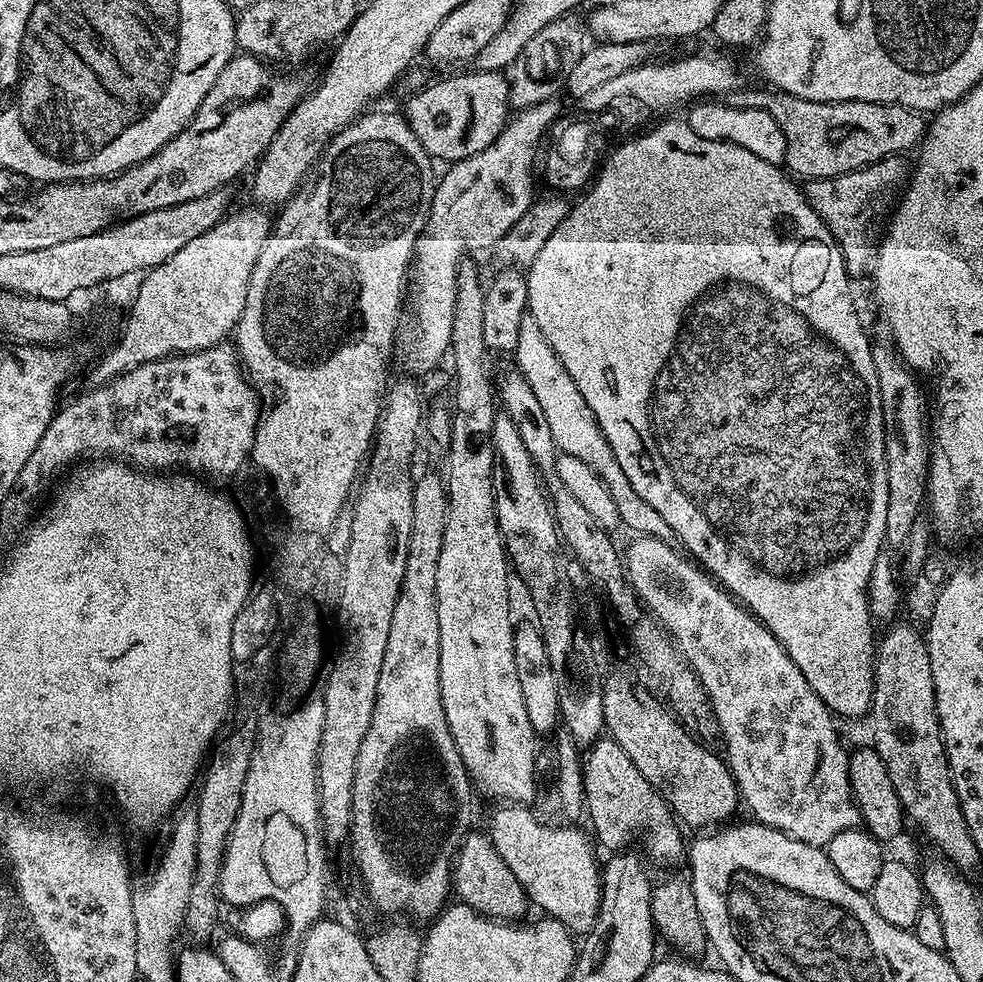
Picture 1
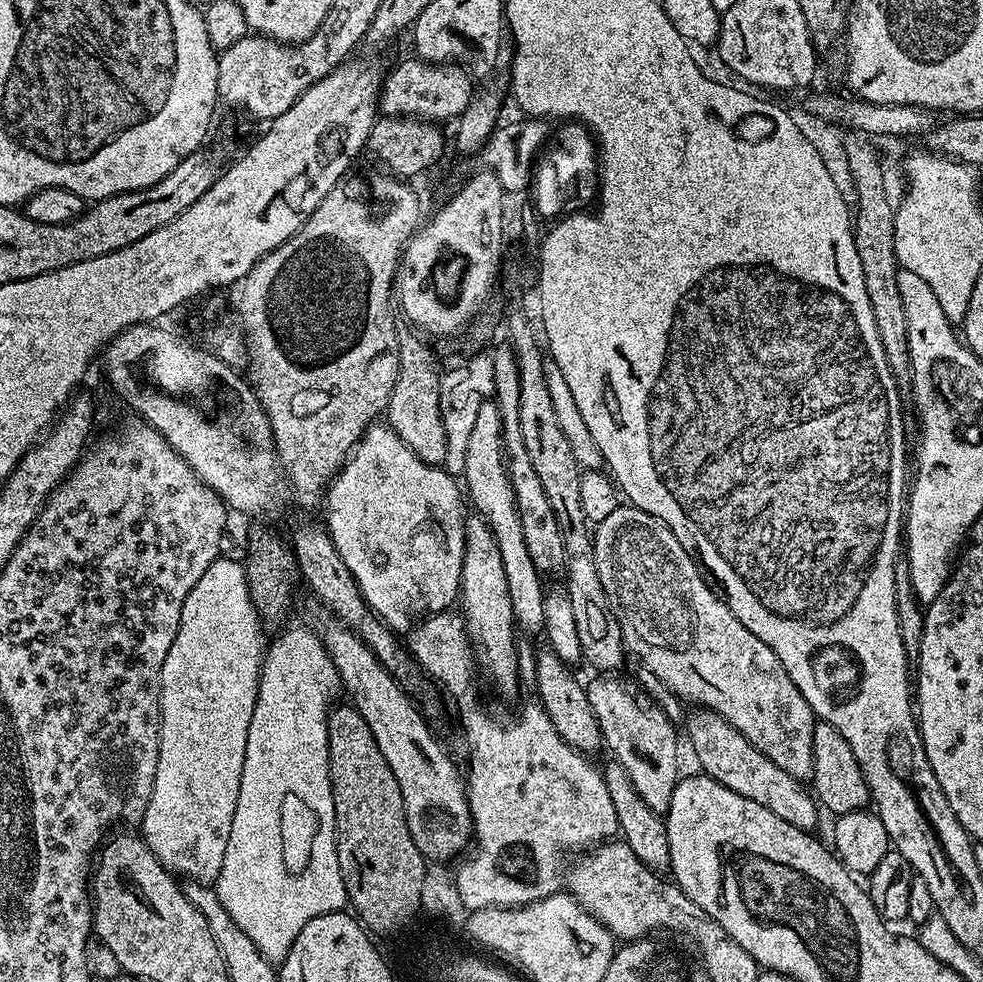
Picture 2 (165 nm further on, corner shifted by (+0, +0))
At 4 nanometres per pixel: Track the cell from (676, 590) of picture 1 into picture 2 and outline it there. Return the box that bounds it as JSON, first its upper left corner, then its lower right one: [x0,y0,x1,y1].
[592,506,818,781]

